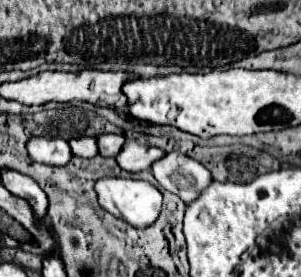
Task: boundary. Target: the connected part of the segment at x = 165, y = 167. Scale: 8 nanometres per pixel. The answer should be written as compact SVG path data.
M178 150L164 154L164 158L156 160L150 170L164 190L180 196L186 204L190 204L204 186L212 182L210 172L200 166L200 162L180 154Z

